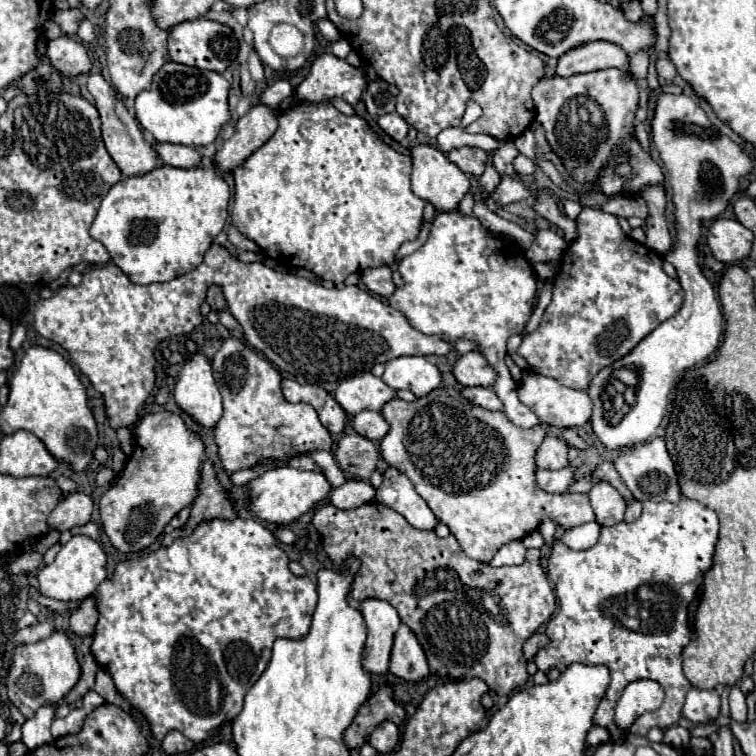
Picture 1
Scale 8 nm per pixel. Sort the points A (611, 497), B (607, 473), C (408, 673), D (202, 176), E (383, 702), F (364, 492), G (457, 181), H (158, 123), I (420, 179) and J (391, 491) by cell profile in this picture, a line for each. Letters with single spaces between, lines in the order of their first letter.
A
B
C
D
E
F
G I
H
J

